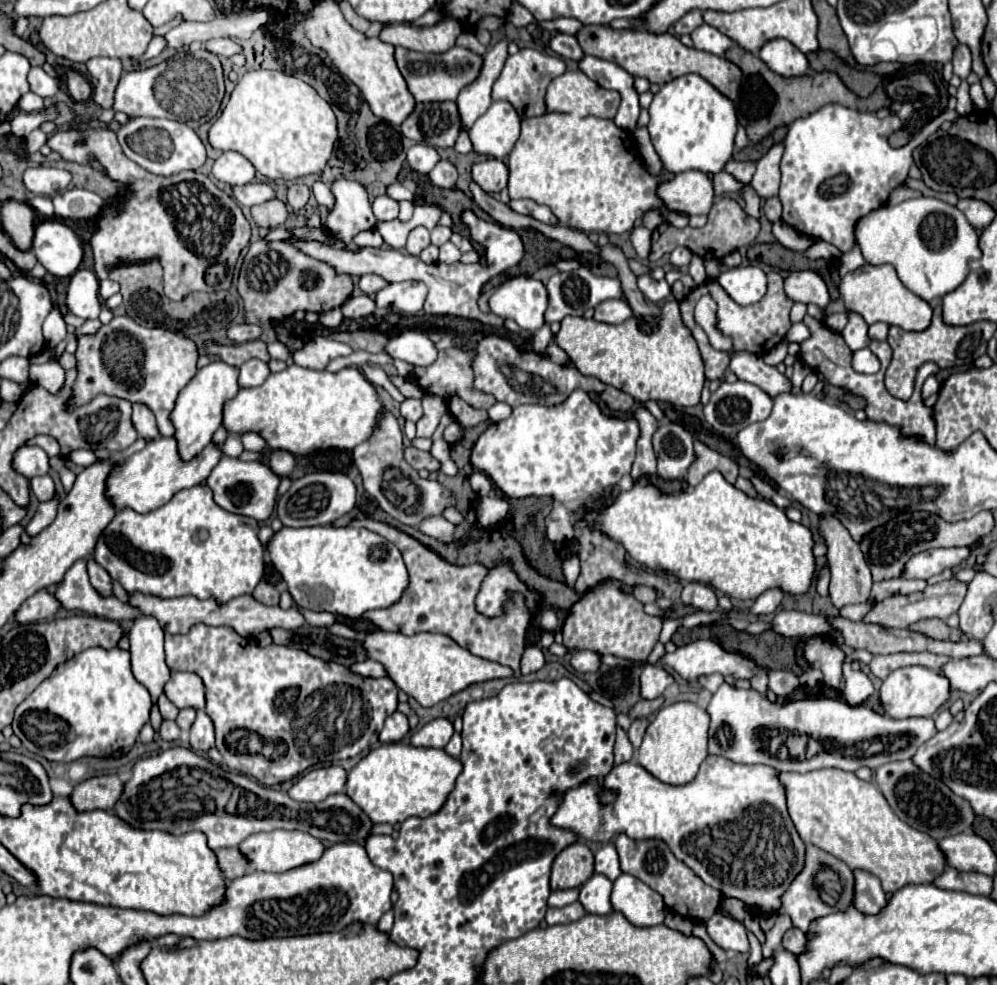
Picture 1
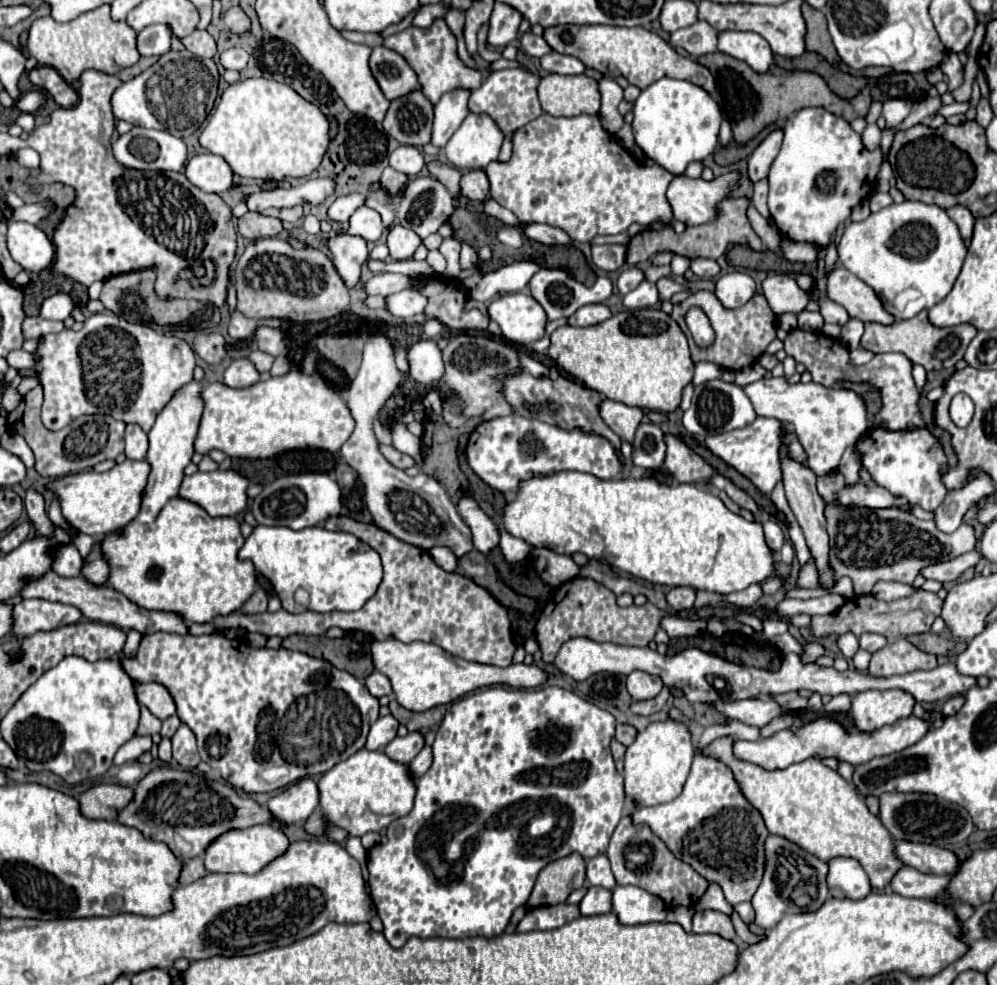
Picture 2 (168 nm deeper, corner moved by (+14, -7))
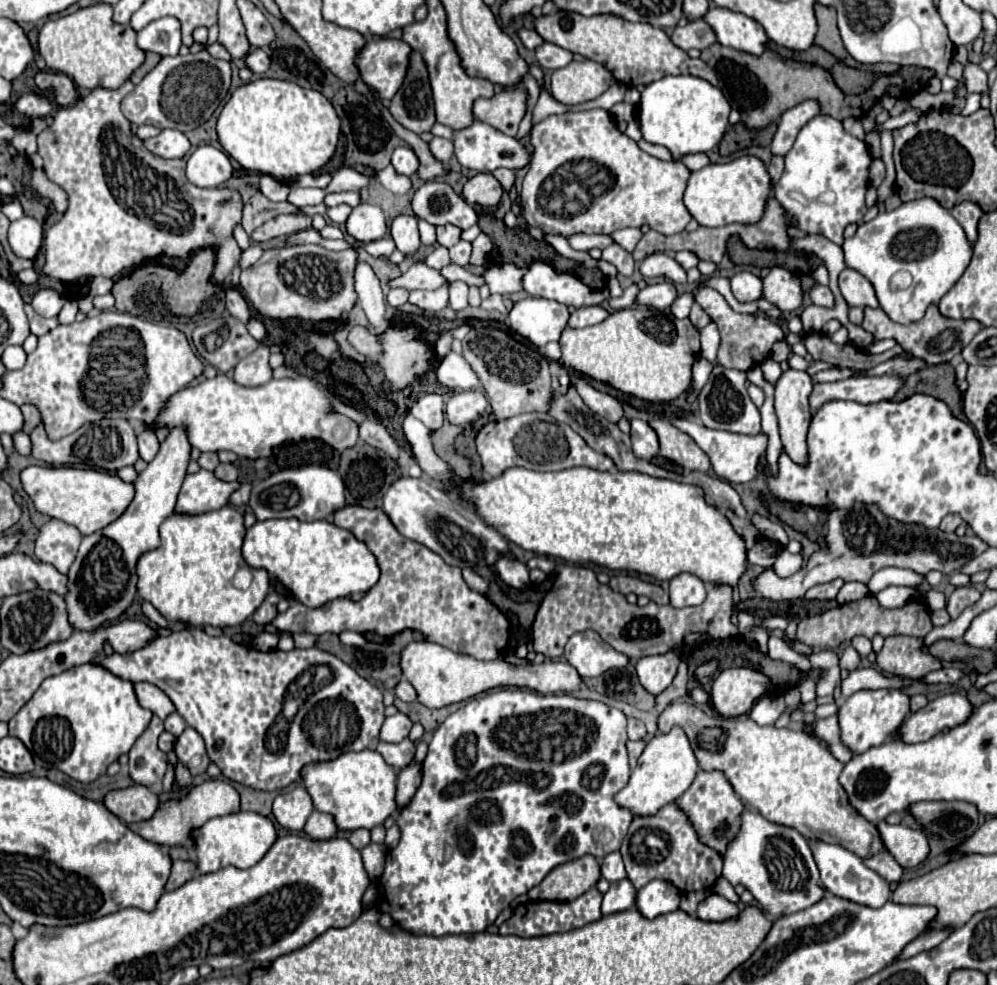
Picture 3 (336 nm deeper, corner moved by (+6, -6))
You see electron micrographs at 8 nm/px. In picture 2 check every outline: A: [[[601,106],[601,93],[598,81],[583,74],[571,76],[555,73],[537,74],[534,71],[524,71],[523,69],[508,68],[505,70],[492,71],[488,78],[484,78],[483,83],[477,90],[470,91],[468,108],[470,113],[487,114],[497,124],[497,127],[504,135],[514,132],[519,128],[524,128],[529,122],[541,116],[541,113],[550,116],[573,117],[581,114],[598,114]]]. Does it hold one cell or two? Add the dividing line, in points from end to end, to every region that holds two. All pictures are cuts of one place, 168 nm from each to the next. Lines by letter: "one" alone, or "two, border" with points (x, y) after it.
A: two, border (541, 74), (537, 85), (537, 96), (543, 112)

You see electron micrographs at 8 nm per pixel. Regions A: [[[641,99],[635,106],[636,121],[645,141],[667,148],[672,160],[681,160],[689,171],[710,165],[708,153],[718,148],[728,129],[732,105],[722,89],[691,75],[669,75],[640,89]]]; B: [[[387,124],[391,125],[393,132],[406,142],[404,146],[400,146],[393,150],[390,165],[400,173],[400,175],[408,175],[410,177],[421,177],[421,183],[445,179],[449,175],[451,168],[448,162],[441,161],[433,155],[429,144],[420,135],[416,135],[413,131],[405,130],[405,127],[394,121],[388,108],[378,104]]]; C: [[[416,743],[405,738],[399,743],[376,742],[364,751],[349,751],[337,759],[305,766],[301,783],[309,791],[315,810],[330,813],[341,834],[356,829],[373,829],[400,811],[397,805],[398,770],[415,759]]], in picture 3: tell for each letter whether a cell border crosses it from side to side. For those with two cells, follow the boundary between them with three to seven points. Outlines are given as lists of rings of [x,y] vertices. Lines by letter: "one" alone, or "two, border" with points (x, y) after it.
A: two, border (707, 154), (704, 152), (687, 154), (680, 159)
B: two, border (406, 144), (418, 158), (419, 165), (416, 175)
C: two, border (374, 746), (390, 764), (398, 769)

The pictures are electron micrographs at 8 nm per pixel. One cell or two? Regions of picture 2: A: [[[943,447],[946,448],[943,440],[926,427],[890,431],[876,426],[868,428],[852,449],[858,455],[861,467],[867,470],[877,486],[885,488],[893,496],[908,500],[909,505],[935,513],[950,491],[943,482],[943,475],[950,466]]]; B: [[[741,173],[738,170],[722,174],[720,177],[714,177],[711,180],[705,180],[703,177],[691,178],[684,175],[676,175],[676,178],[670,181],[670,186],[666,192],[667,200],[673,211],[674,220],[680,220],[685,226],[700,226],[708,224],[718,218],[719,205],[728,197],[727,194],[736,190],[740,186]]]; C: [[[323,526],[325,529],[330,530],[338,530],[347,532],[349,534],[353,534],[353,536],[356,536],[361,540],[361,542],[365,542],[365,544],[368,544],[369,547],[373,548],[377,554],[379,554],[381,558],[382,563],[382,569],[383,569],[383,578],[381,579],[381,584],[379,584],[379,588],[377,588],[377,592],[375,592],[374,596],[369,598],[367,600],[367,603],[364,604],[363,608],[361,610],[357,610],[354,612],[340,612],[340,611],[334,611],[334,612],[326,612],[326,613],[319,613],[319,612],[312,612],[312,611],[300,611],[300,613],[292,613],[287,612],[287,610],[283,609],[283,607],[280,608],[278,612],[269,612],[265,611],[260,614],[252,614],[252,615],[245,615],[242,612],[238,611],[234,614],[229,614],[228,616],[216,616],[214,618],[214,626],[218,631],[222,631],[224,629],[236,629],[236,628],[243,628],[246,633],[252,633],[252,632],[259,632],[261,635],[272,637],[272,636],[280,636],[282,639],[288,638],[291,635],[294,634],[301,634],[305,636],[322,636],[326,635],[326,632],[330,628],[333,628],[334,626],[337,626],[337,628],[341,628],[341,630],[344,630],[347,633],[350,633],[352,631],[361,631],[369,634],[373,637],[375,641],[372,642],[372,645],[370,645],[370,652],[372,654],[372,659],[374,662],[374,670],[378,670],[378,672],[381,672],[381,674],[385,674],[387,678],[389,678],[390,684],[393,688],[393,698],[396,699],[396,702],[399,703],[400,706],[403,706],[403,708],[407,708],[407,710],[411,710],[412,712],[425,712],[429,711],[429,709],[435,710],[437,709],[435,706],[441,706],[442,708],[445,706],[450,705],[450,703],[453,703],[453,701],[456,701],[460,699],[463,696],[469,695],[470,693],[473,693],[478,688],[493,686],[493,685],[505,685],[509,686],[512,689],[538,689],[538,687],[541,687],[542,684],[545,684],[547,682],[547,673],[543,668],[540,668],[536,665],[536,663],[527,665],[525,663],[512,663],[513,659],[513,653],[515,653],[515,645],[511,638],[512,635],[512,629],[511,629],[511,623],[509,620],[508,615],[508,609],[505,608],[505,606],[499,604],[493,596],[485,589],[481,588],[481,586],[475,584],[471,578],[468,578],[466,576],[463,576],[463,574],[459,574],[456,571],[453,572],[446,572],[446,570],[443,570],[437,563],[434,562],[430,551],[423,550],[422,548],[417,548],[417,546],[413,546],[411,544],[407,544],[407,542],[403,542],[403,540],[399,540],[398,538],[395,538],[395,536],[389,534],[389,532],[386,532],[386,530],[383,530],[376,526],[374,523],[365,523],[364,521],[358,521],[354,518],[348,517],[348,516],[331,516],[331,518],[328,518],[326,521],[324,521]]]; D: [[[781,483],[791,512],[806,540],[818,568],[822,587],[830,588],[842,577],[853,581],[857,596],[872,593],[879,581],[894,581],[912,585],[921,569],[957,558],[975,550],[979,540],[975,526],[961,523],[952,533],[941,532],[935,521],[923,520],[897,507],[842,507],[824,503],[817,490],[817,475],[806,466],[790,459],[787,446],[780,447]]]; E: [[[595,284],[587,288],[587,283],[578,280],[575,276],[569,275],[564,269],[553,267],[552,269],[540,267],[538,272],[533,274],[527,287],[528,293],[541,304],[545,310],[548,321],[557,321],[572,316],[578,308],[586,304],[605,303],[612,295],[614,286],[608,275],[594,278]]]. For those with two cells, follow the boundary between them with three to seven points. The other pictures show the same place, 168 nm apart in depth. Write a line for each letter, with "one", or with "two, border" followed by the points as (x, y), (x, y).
A: one
B: one
C: two, border (375, 640), (426, 641), (470, 661), (500, 666), (511, 664)
D: two, border (824, 503), (823, 514), (828, 536), (827, 562), (832, 576), (836, 580)
E: one

